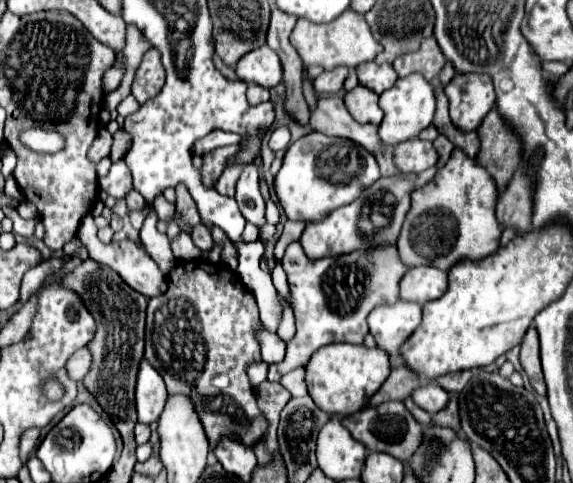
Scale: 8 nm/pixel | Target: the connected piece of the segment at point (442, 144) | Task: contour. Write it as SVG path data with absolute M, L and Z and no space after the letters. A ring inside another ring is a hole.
M440 135L436 141L432 141L434 143L434 147L436 147L436 151L438 151L438 155L440 155L440 161L438 161L438 167L442 167L446 161L448 161L448 157L450 157L450 153L452 153L452 149L454 149L454 145L452 145L452 141L448 141L444 135Z

